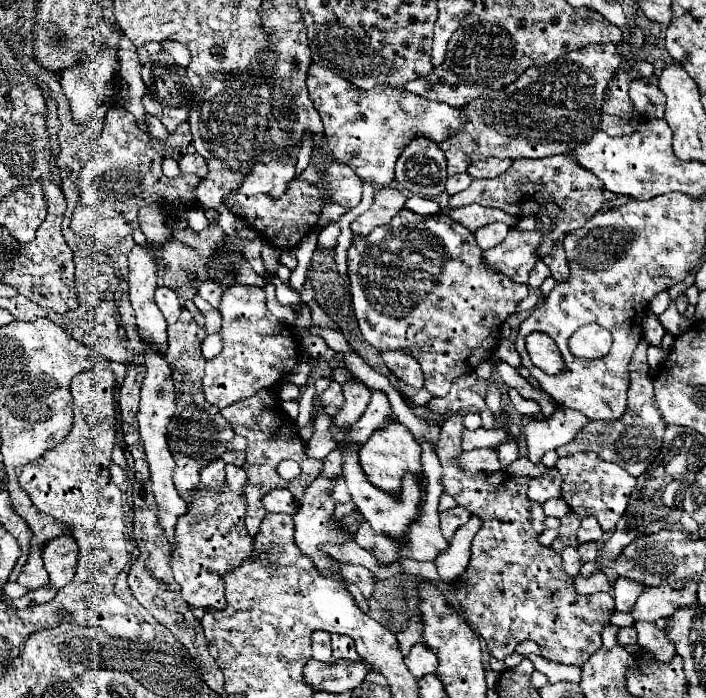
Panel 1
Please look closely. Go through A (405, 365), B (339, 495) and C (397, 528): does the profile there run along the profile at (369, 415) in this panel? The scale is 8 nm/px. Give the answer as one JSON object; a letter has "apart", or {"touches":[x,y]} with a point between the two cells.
{"A":"apart","B":"apart","C":{"touches":[353,440]}}

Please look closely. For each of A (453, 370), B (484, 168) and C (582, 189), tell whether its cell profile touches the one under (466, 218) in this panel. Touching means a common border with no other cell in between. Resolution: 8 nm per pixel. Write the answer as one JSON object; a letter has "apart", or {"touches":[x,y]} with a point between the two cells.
{"A":{"touches":[457,221]},"B":"apart","C":{"touches":[487,206]}}

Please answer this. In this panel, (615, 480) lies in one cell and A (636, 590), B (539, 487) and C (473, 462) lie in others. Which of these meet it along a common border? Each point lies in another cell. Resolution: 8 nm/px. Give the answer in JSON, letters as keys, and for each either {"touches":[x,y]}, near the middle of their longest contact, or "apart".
{"A":"apart","B":{"touches":[561,480]},"C":"apart"}

